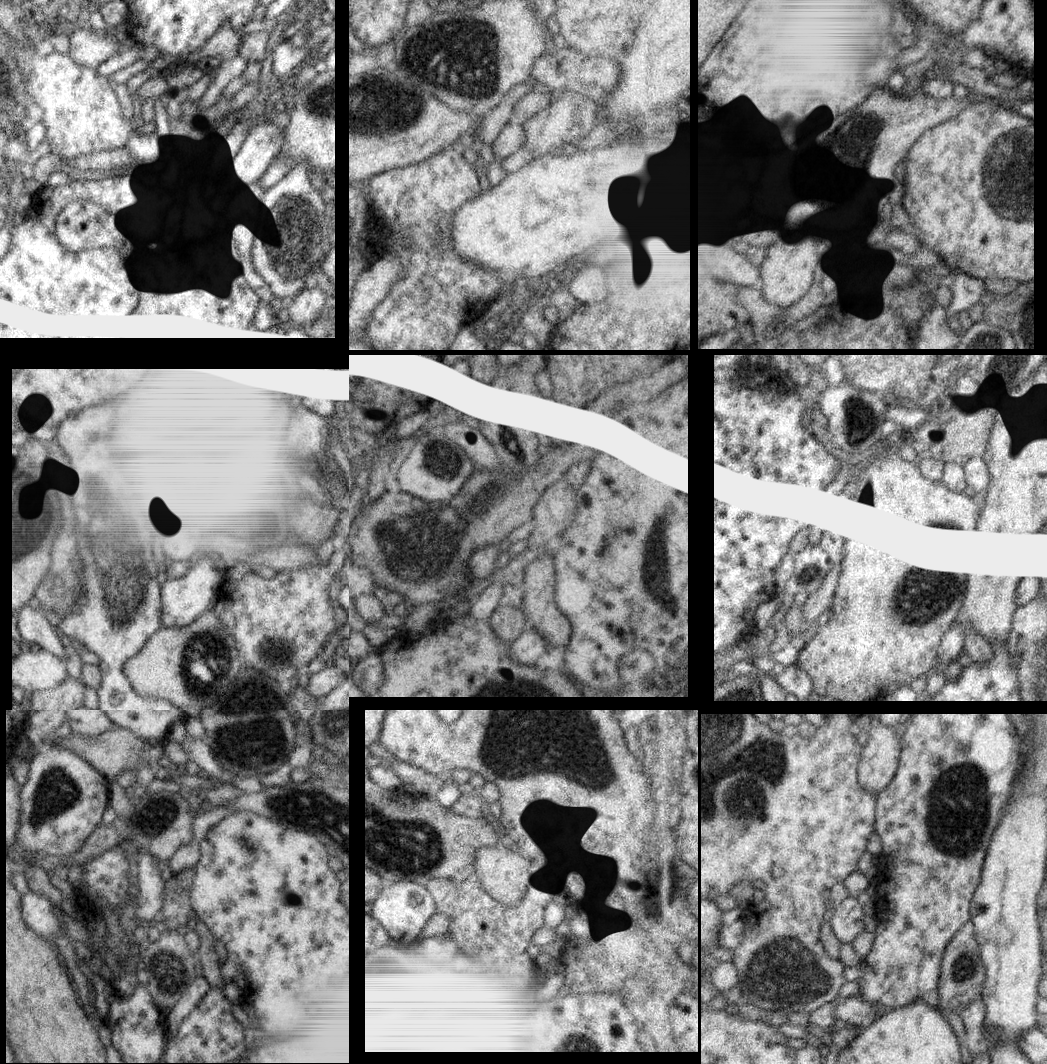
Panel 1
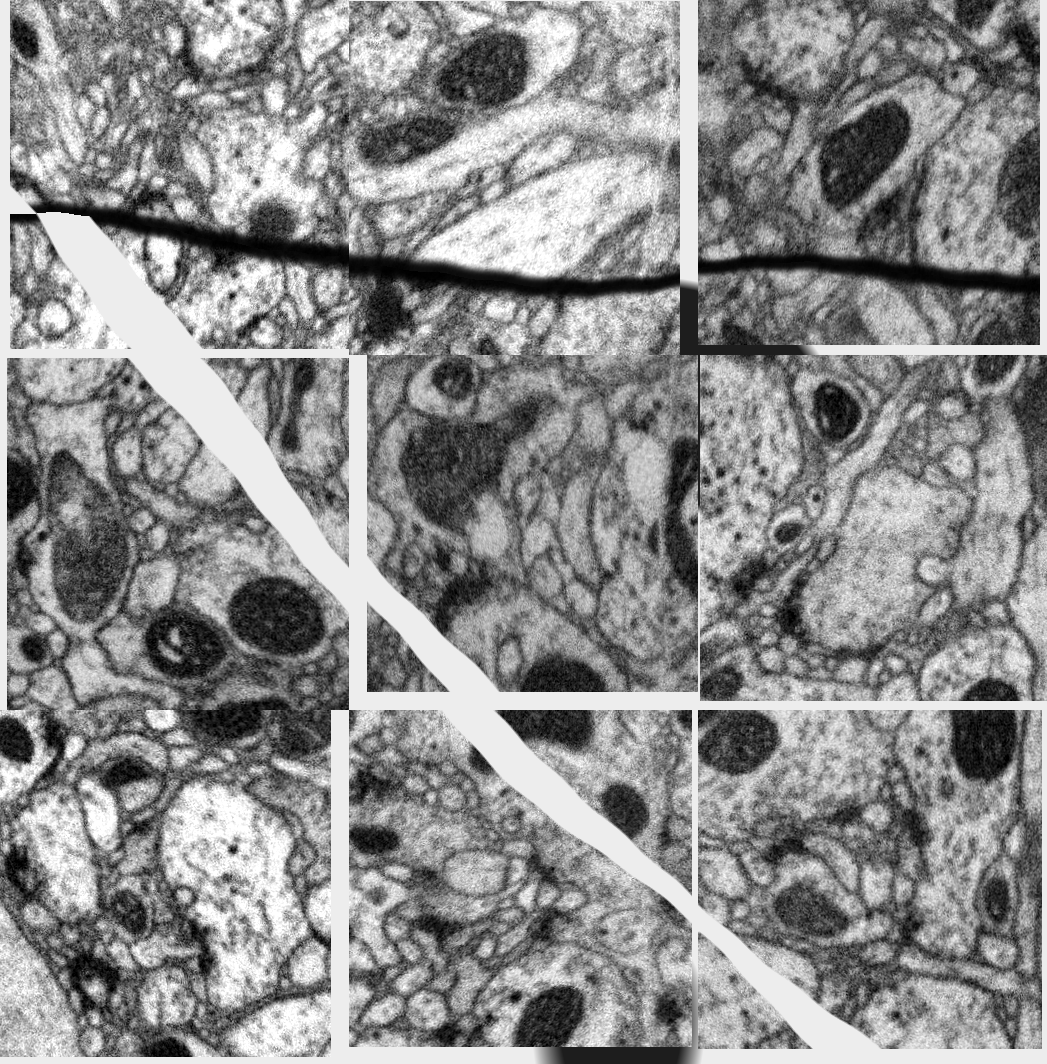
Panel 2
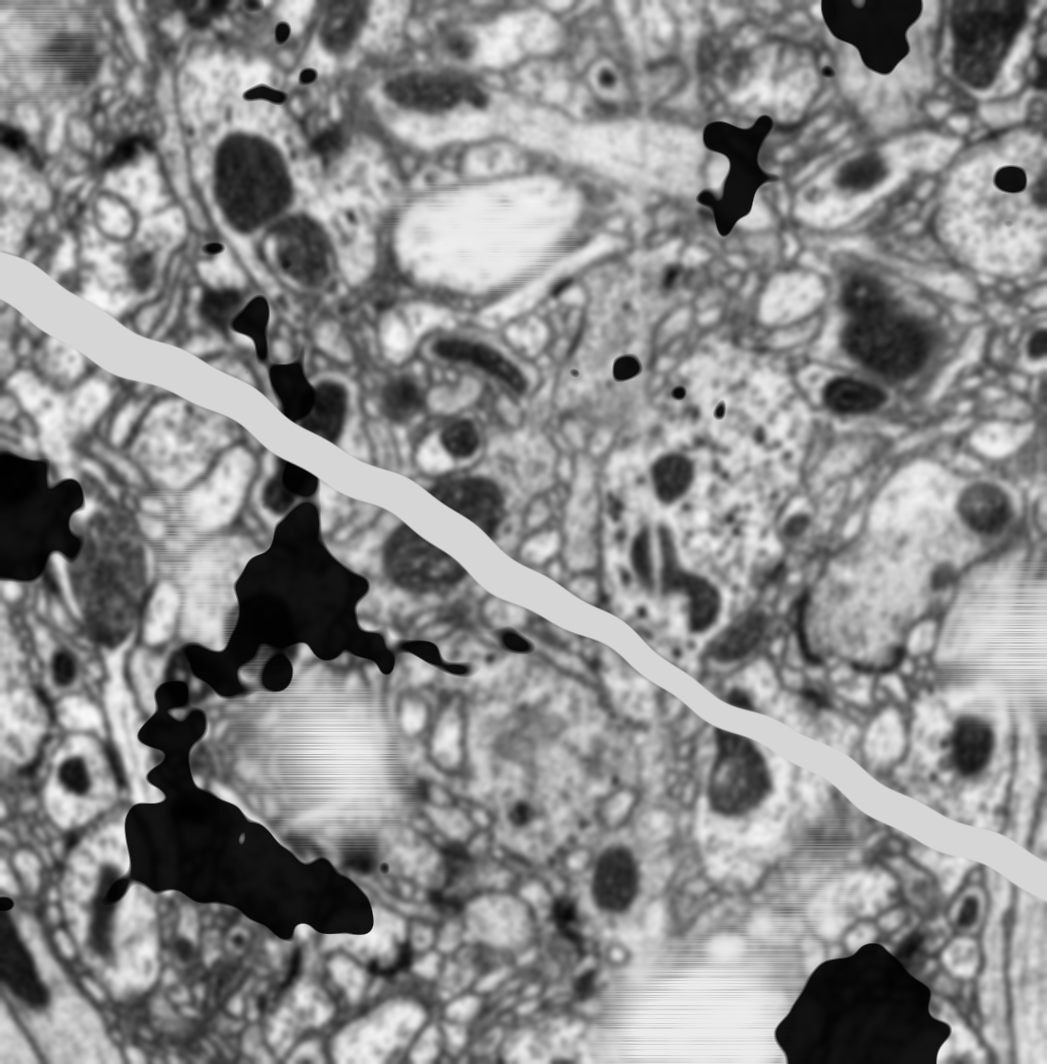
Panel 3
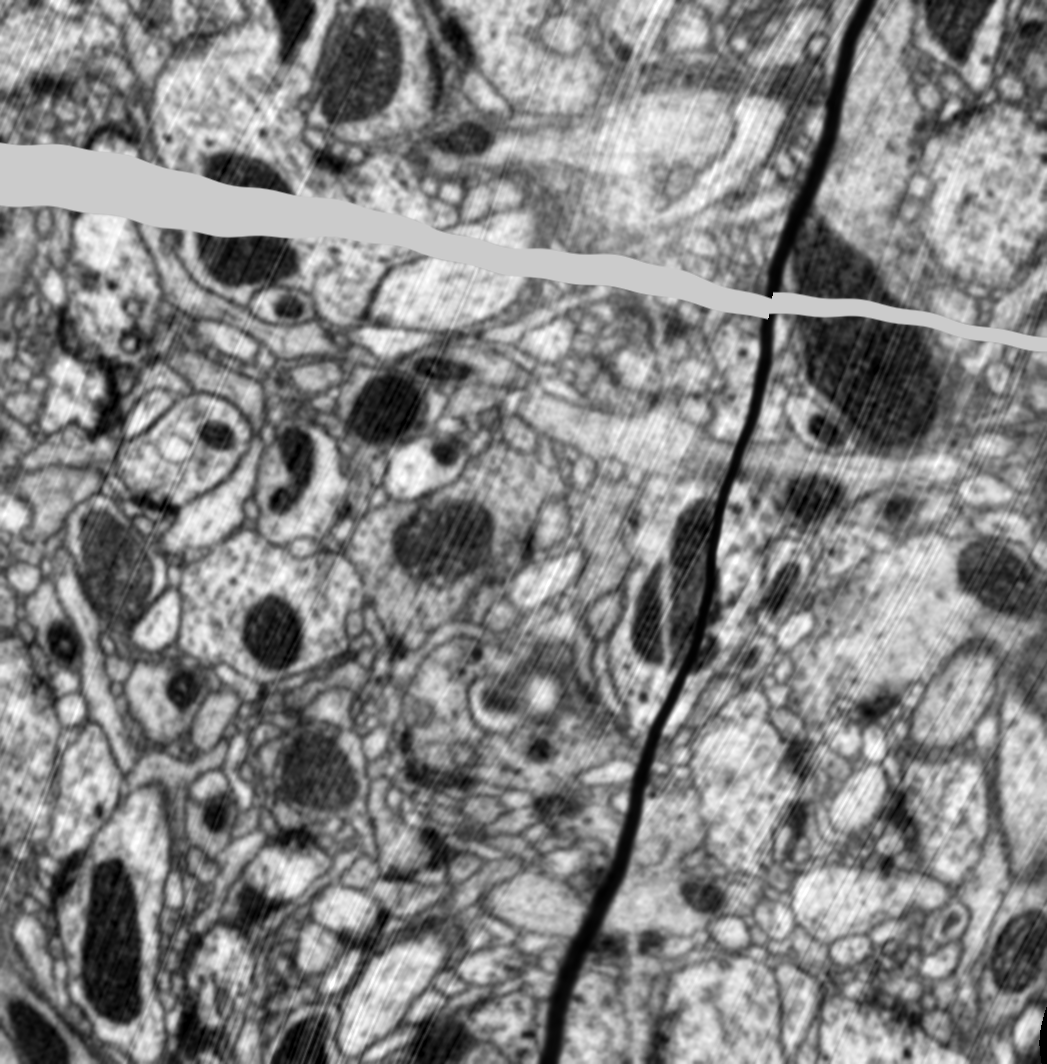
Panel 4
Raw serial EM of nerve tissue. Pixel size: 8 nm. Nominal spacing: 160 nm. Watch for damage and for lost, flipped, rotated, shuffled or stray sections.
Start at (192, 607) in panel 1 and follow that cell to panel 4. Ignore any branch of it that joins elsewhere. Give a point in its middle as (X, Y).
(160, 625)

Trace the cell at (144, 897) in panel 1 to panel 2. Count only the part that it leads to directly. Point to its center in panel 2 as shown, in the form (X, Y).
(99, 803)

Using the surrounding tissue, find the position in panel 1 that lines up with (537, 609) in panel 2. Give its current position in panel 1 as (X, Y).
(493, 641)

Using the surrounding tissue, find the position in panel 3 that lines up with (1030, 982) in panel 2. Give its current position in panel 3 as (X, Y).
(997, 998)

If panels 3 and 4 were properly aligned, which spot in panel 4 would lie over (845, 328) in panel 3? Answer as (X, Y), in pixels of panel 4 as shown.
(827, 360)

